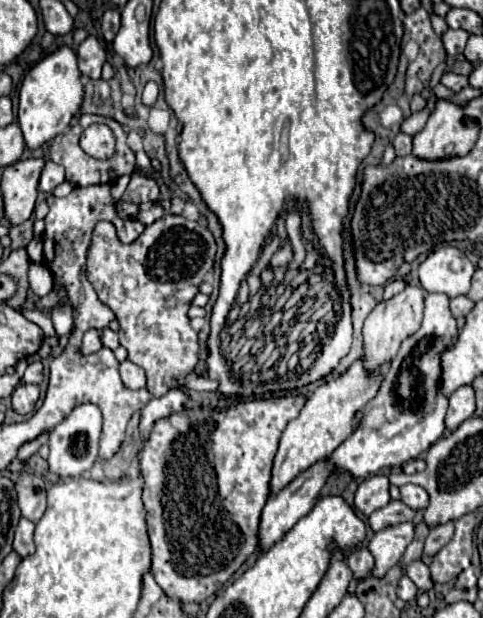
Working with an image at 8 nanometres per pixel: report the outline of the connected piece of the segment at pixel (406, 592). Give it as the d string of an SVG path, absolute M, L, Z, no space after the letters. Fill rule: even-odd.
M402 576L400 578L400 586L398 586L398 598L402 598L404 602L410 602L418 596L418 588L416 584L408 578L408 576Z

